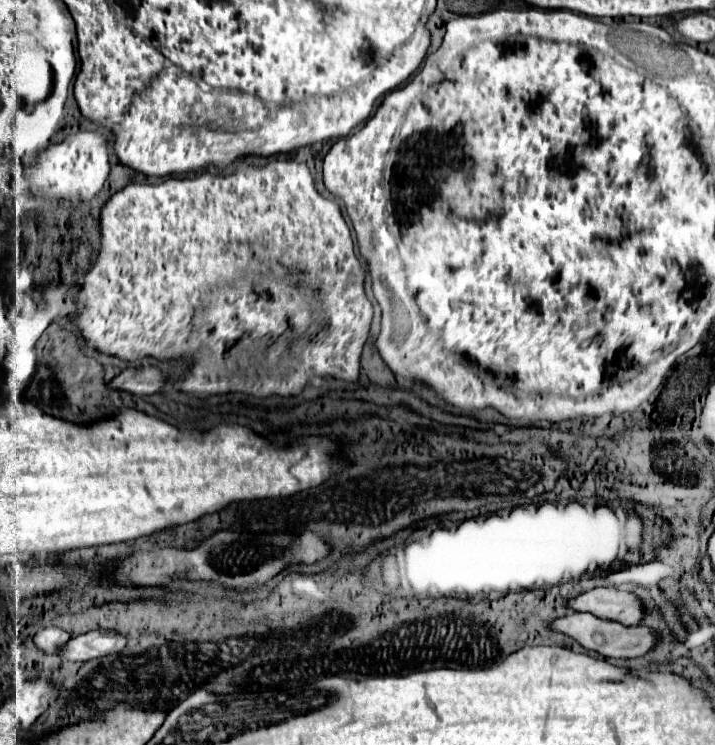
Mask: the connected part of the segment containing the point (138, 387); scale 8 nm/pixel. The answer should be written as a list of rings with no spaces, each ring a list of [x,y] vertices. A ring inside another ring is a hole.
[[[125,369],[113,381],[109,389],[121,389],[133,395],[153,395],[163,385],[163,373],[159,369]]]

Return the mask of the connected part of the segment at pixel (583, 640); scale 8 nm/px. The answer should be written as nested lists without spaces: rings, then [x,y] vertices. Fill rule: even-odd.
[[[571,613],[571,615],[563,615],[563,617],[557,617],[549,623],[549,627],[557,633],[563,633],[571,639],[575,639],[577,643],[581,643],[587,651],[595,651],[603,657],[623,657],[623,659],[633,659],[633,657],[643,657],[651,651],[651,647],[655,645],[655,633],[649,631],[647,627],[623,627],[621,623],[615,623],[615,621],[605,621],[605,619],[599,619],[591,613]]]

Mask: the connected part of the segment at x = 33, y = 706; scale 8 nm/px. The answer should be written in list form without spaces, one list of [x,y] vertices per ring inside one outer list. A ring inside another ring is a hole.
[[[43,679],[25,681],[21,687],[15,689],[13,693],[13,701],[17,701],[13,703],[15,717],[25,729],[31,727],[31,723],[35,723],[35,719],[47,709],[51,695],[55,695],[55,687],[51,687],[51,683]]]

